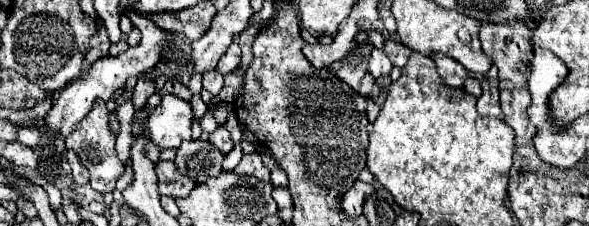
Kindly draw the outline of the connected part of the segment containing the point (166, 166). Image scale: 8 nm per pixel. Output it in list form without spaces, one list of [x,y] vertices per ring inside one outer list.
[[[159,161],[155,163],[155,173],[159,177],[159,193],[169,197],[187,197],[195,183],[187,177],[183,177],[173,161]]]

